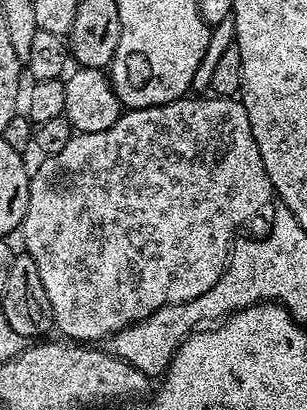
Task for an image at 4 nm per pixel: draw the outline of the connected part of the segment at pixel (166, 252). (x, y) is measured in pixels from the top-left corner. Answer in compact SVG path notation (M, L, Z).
M185 97L173 103L157 107L137 107L128 109L114 121L108 129L101 132L73 134L72 140L59 153L45 155L34 167L28 181L28 204L26 217L22 224L24 235L23 250L34 257L46 297L50 297L50 309L55 330L61 331L68 341L79 341L92 345L107 340L108 336L150 317L159 307L169 307L175 303L188 303L191 299L202 297L224 275L232 244L237 238L236 230L247 219L252 219L268 202L273 202L274 192L262 165L262 153L258 153L258 141L250 129L250 117L246 117L244 104L236 97Z

